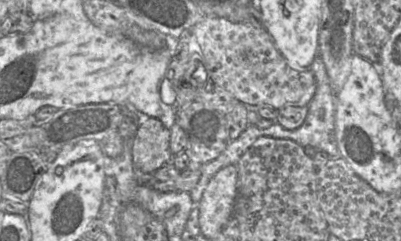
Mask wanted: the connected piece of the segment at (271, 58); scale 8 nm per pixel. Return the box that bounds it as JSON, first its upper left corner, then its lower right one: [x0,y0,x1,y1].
[191,18,316,110]

